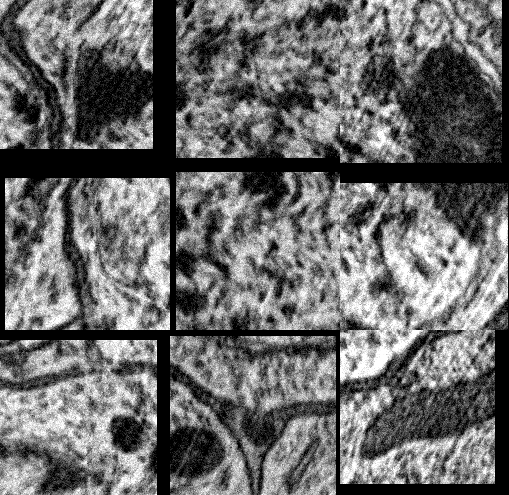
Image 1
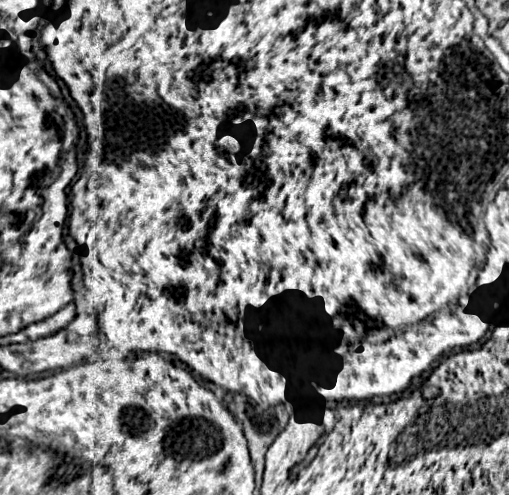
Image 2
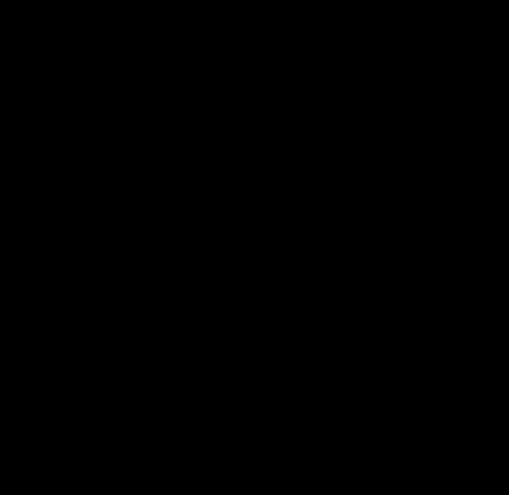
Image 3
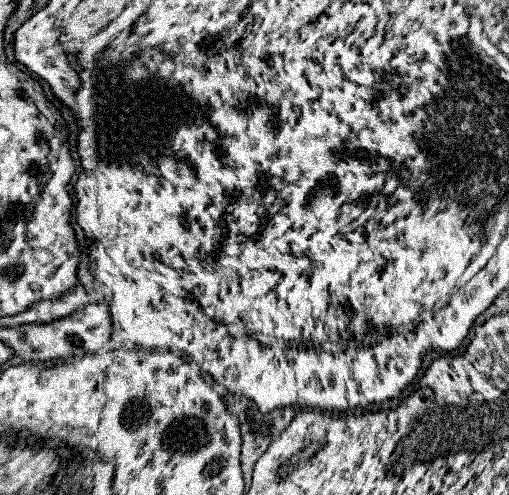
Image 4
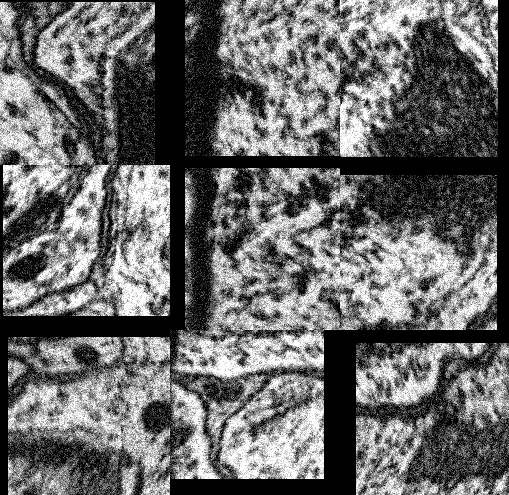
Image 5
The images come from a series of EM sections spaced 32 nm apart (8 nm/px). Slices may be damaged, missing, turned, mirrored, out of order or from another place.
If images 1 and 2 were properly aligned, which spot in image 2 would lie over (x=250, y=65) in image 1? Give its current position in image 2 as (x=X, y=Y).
(x=243, y=85)

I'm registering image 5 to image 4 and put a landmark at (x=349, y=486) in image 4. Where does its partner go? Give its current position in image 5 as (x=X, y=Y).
(x=369, y=481)

